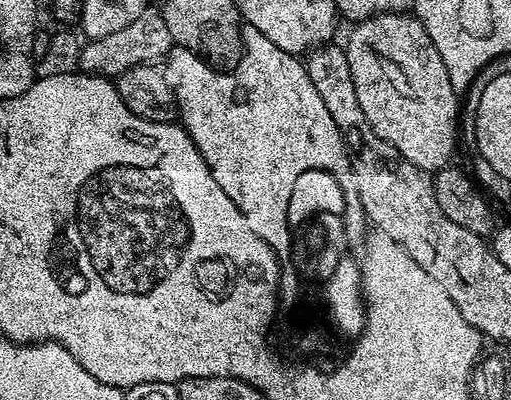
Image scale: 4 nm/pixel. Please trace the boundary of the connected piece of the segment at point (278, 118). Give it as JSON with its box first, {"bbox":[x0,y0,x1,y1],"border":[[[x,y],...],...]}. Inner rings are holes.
{"bbox":[164,25,342,223],"border":[[[249,25],[242,29],[242,49],[237,67],[229,73],[215,74],[194,52],[174,45],[165,56],[164,74],[174,90],[181,126],[192,137],[212,177],[216,177],[216,185],[246,199],[244,207],[250,207],[250,221],[266,223],[266,215],[274,215],[274,205],[288,205],[286,195],[290,195],[290,183],[300,183],[302,174],[314,173],[314,159],[318,159],[318,155],[314,155],[314,151],[318,151],[314,143],[326,143],[322,151],[330,151],[330,159],[334,159],[342,135],[328,109],[324,109],[324,101],[320,101],[320,93],[316,93],[299,56],[284,53],[284,49],[272,45],[264,33]]]}

